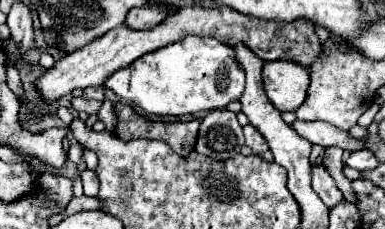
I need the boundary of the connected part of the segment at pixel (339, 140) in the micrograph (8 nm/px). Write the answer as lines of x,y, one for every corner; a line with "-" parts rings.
295,120
291,126
297,130
297,134
301,134
309,142
319,144
323,148
327,148
327,146
339,146
339,148
349,150
349,152
363,148
361,140
351,138
347,132
335,128
335,126
327,124
327,122
319,122
319,120
317,122
301,122
301,120

